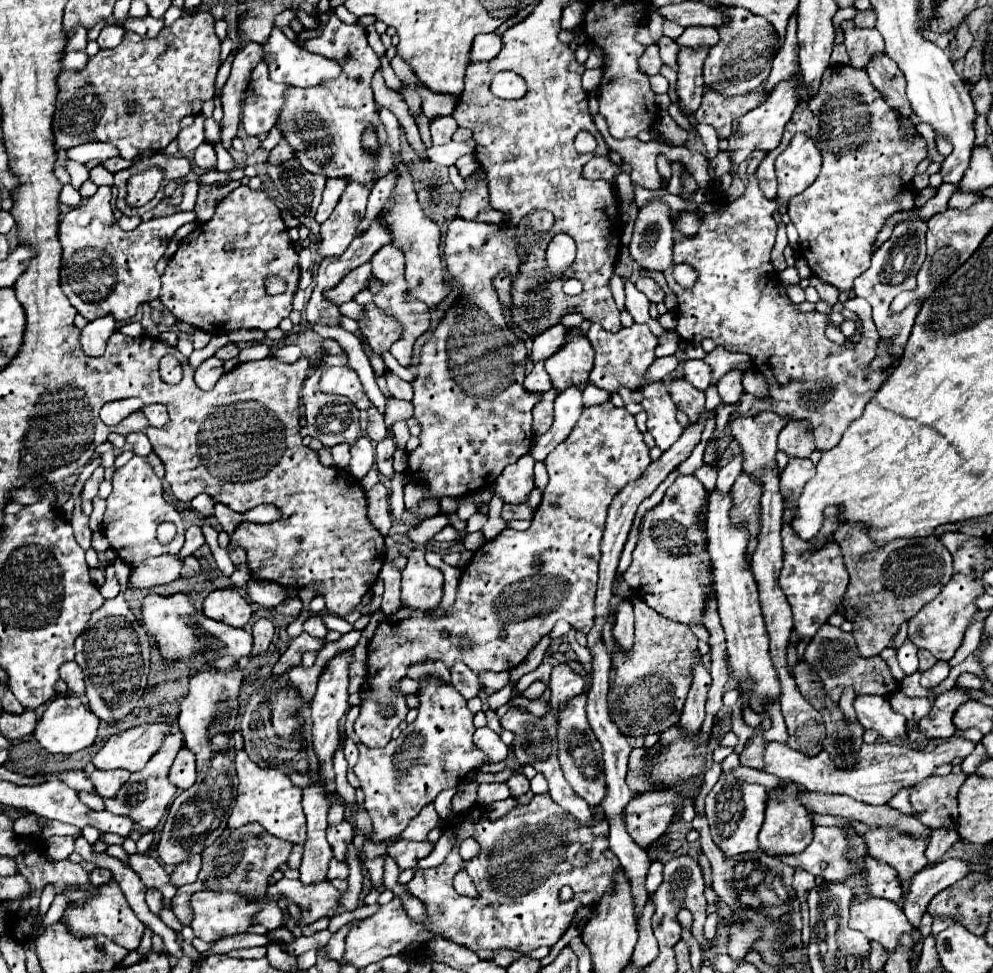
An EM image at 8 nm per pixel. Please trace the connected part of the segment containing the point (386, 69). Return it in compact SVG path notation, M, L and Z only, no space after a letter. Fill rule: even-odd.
M384 54L380 58L380 63L381 63L381 71L382 71L385 84L387 85L387 87L389 87L390 89L399 91L403 86L402 82L394 73L390 65L390 61L388 60L386 54Z

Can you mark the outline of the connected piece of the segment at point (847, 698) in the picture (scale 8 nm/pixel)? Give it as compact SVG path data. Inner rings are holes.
M846 689L844 695L842 695L840 701L838 701L838 707L840 707L840 711L844 713L844 717L846 717L848 723L858 723L858 717L856 717L856 711L854 711L854 705L852 705L854 699L856 699L854 691L852 691L852 689Z

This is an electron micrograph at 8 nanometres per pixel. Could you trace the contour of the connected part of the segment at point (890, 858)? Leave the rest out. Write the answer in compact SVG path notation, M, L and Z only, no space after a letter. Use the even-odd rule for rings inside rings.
M818 813L812 815L812 817L814 817L814 825L834 825L834 827L840 827L840 825L844 825L844 823L850 823L850 825L854 827L856 833L866 835L866 845L868 845L868 853L870 853L870 857L874 857L874 859L878 859L878 861L890 865L892 869L896 869L896 873L898 873L898 881L900 881L900 887L902 887L902 891L904 891L902 901L906 901L906 897L908 897L908 893L910 893L910 881L912 881L910 877L914 877L914 875L916 875L924 865L926 865L924 849L926 849L928 841L918 841L918 839L906 837L906 835L902 835L902 833L886 833L886 831L882 831L882 829L870 829L870 827L858 823L858 821L844 819L844 817L818 815Z

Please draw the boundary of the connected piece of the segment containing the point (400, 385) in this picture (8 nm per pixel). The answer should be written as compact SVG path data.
M386 369L384 377L386 377L386 381L390 381L390 393L392 393L396 399L406 399L406 401L410 401L410 397L412 397L412 385L410 385L408 381L400 379L400 377L398 377L396 373L392 373L390 369Z

